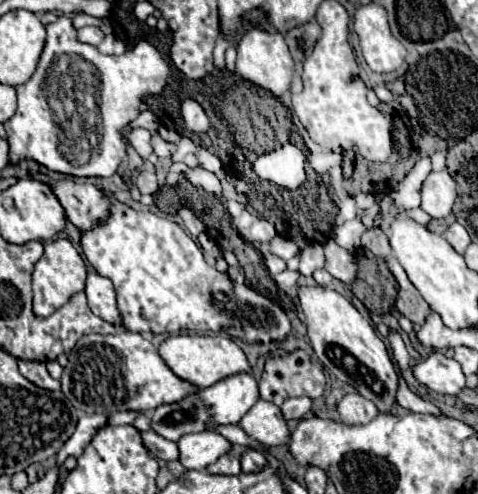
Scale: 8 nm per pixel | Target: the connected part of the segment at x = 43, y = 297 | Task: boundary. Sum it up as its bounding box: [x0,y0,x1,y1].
[32,239,86,317]

